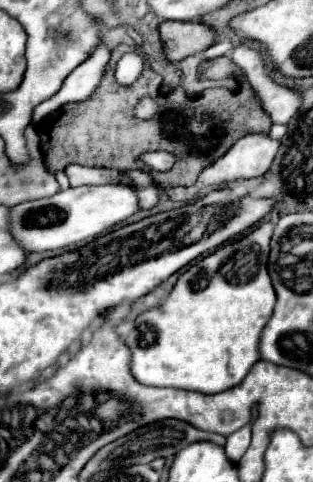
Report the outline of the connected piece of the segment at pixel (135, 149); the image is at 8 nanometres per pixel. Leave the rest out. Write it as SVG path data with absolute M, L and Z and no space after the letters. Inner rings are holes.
M118 45L112 51L110 63L106 65L106 75L102 77L102 83L96 87L94 95L90 95L90 99L82 103L70 103L36 125L42 141L44 161L52 175L64 171L70 163L110 169L110 155L114 155L116 171L130 171L142 167L140 163L136 163L136 157L140 153L168 151L176 155L176 163L170 171L154 173L154 183L164 191L178 185L188 187L194 185L198 175L206 167L210 167L210 163L222 157L230 149L230 145L234 145L234 141L238 141L242 135L270 131L272 121L260 109L260 103L242 73L234 75L232 69L232 79L238 83L234 91L206 89L200 97L188 97L182 91L182 99L166 99L160 93L162 77L150 71L148 65L144 65L142 75L132 85L124 87L114 79L116 63L126 51L130 51L128 45ZM142 97L152 97L160 105L158 115L148 121L134 115L134 107ZM110 131L114 131L114 135L110 135Z

